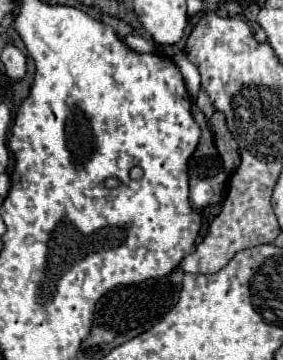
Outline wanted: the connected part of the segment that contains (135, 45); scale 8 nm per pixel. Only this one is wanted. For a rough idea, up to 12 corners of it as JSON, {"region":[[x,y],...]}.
{"region":[[127,35],[125,43],[135,53],[153,53],[143,37]]}

